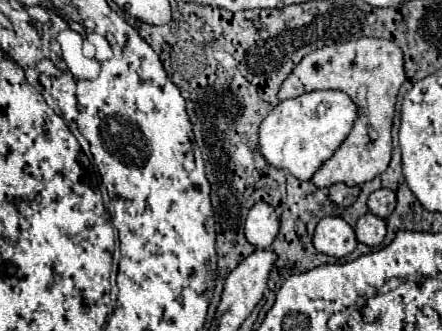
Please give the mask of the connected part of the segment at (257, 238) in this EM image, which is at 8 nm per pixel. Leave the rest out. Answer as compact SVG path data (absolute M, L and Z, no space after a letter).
M255 203L245 221L245 239L257 247L267 249L279 233L279 217L267 203Z

